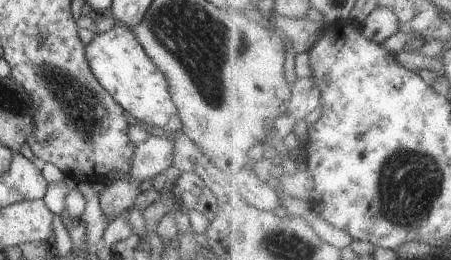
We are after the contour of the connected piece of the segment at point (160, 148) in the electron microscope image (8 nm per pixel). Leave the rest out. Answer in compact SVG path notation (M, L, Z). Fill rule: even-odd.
M151 135L145 142L136 145L132 158L131 176L137 179L139 183L146 178L154 178L172 166L174 146L171 139L167 137L158 137Z

